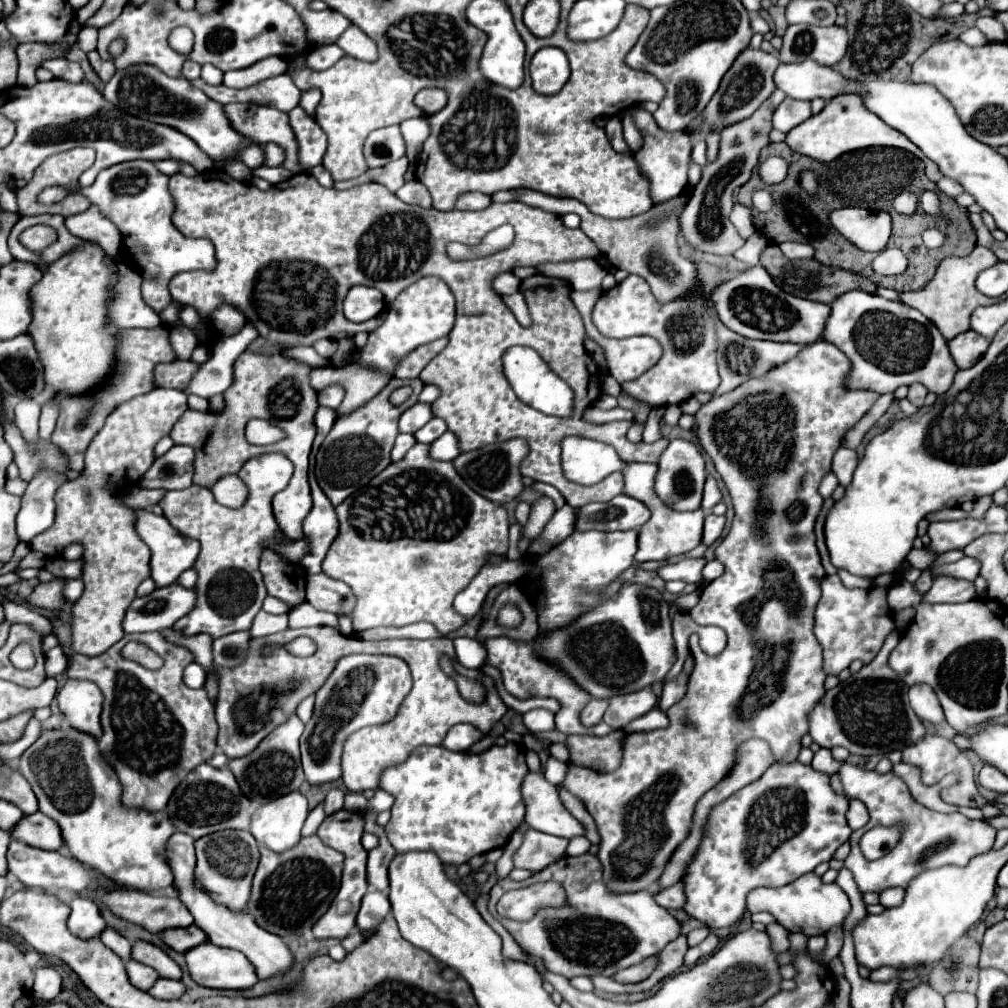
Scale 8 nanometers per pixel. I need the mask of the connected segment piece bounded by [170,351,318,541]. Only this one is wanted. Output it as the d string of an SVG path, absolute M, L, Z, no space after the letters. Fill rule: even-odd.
M246 351L234 363L234 383L224 393L226 409L222 413L198 413L188 409L170 433L174 443L196 447L194 483L202 487L210 487L214 481L218 481L218 477L238 473L240 465L246 463L250 457L258 457L262 453L272 451L286 455L294 465L294 475L290 479L290 485L278 495L274 495L272 505L280 529L294 541L302 539L302 519L312 509L312 497L308 487L308 455L316 435L314 415L318 409L318 393L310 387L310 371L310 365L288 359L282 355L282 351L276 351L272 355ZM254 417L268 419L274 425L282 427L288 433L286 439L268 447L250 445L244 437L244 427Z

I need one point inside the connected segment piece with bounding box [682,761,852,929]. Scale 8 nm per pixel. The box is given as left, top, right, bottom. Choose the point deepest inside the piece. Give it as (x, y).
(778, 828)

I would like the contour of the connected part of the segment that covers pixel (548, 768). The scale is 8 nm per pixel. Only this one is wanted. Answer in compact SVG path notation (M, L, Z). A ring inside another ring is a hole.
M548 757L546 765L544 765L544 777L552 783L552 785L558 785L558 781L564 777L566 773L566 765L562 761L558 761L556 757Z

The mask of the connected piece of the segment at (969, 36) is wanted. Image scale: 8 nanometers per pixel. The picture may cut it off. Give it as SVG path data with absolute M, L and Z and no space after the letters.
M972 27L972 29L964 31L964 33L960 35L960 39L962 39L966 45L970 45L970 47L986 45L986 35L984 35L980 29L976 29L976 27Z

